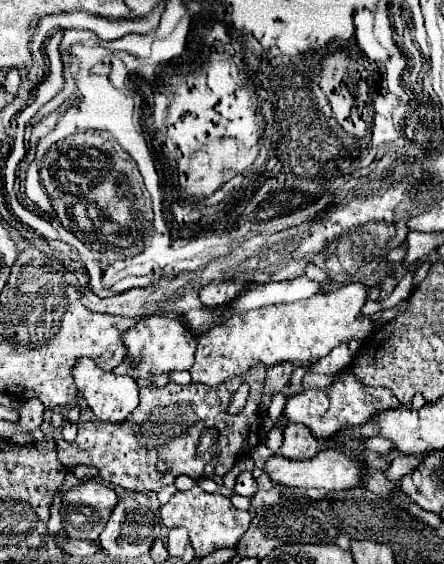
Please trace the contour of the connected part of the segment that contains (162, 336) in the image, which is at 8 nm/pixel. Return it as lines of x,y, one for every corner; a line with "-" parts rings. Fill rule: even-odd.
150,316
150,318
144,318
136,324
136,328
148,328
150,336
144,340
144,336
138,336
136,334
144,334
140,330
128,330
124,334
124,344
128,346
128,356
124,358
124,362
114,368
114,374
128,374
132,378
138,380
149,380
149,379
138,379
138,378
150,378
150,376
156,376
156,374
166,374
170,370
188,370
188,366
192,366
192,358
194,358
194,350
196,350
196,338
188,332
188,328
184,326
182,320
166,320
166,318
160,318
160,316

